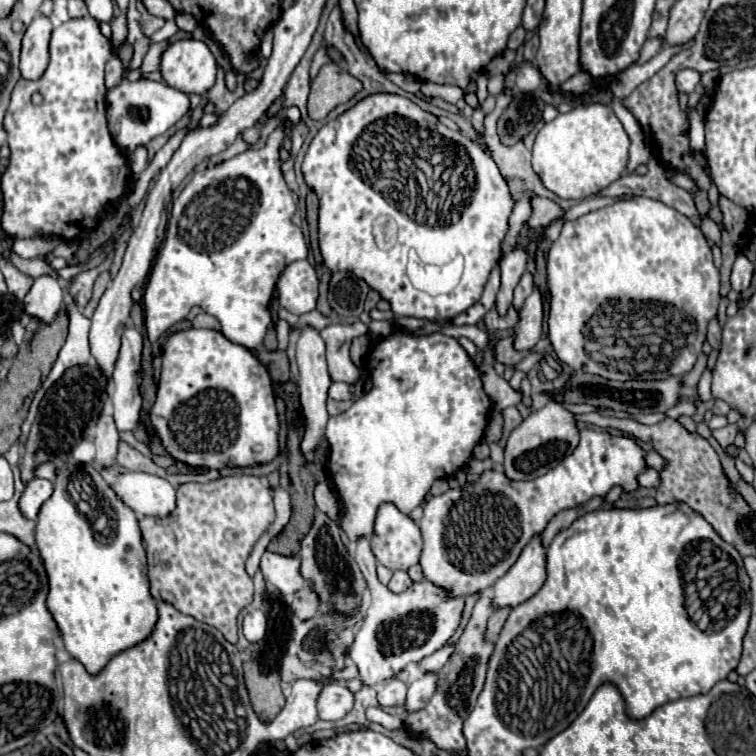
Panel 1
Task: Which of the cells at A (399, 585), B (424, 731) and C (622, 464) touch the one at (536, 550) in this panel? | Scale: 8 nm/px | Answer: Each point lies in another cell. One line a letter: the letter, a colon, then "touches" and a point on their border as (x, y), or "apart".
A: apart
B: touches (491, 603)
C: touches (514, 562)

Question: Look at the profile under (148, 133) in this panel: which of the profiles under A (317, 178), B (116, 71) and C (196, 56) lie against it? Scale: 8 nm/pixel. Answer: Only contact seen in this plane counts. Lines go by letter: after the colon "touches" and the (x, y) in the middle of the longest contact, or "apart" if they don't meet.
A: apart
B: touches (117, 83)
C: touches (175, 88)

